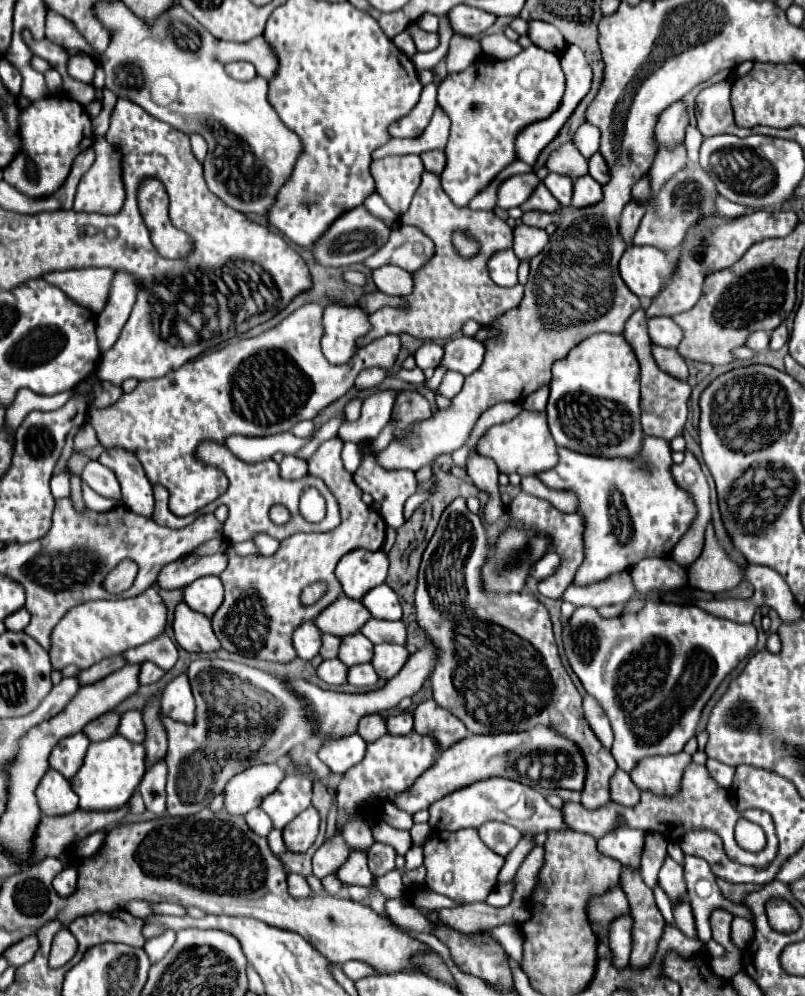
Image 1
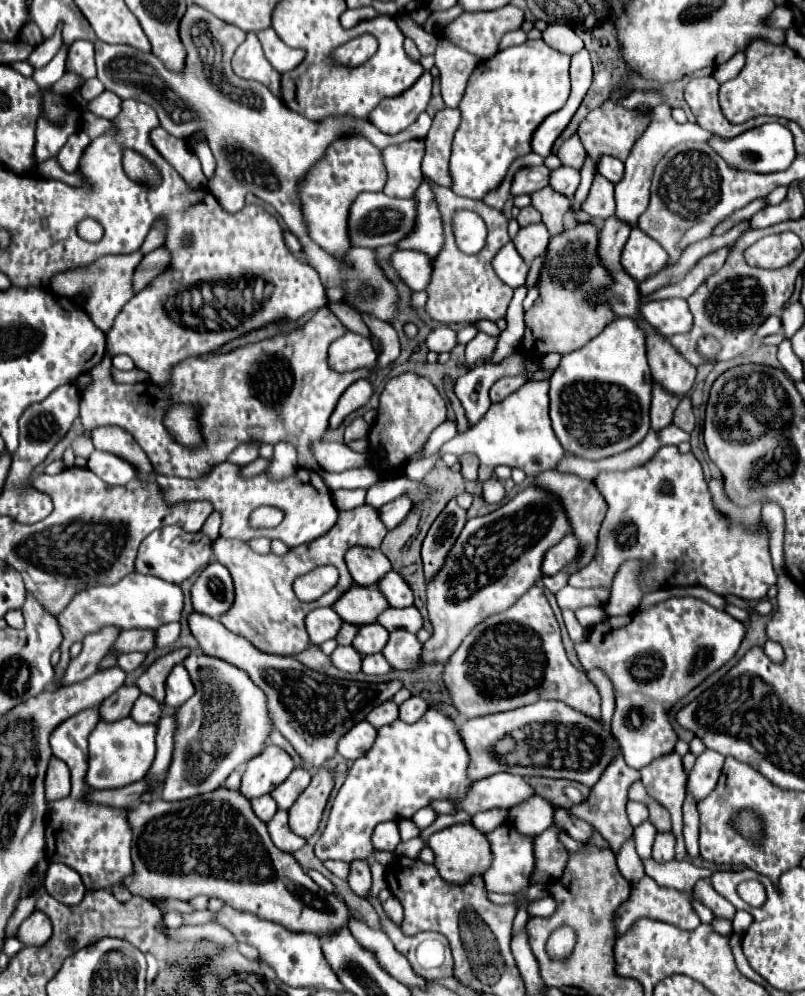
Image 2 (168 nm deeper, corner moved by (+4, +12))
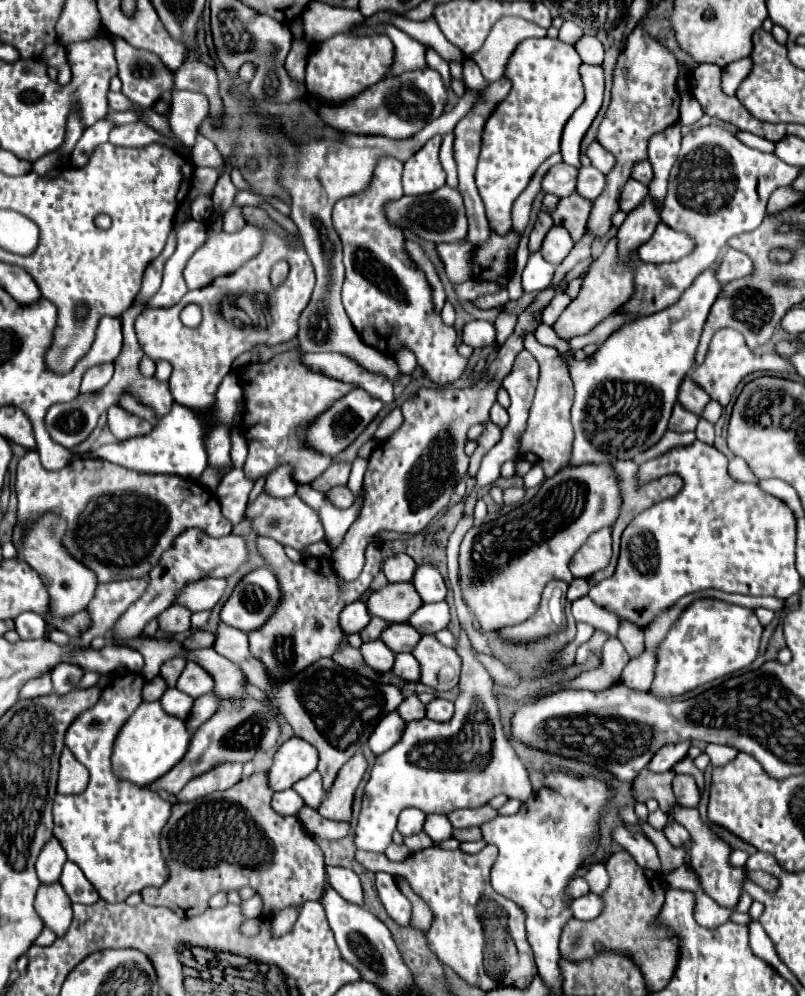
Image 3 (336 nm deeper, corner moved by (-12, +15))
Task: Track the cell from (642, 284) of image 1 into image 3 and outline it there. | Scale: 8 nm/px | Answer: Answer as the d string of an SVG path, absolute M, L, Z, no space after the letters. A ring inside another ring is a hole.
M660 222L652 238L644 246L640 246L638 256L642 262L662 264L688 256L692 248L694 248L694 240L686 232L676 232L668 228L664 222Z

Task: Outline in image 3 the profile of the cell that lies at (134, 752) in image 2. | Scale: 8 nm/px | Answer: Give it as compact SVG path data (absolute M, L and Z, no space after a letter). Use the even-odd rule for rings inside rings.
M142 702L136 712L128 718L124 728L120 730L116 744L112 766L118 778L130 780L138 786L148 786L168 774L188 752L192 740L192 732L186 728L186 720L166 714L160 702Z

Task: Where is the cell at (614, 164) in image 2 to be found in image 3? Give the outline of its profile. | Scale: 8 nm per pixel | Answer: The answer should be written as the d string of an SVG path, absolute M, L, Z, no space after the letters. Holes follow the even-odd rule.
M644 160L644 162L638 162L636 166L634 166L634 170L632 170L632 178L636 178L638 182L642 182L642 184L650 184L650 180L652 180L652 166L648 164L648 160Z

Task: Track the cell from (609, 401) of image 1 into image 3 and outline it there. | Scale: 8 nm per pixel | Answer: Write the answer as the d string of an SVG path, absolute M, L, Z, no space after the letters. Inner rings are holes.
M716 268L704 270L674 306L624 324L588 360L568 356L566 364L576 390L572 406L576 438L568 466L632 460L662 438L678 388L694 368L702 326L720 288Z

